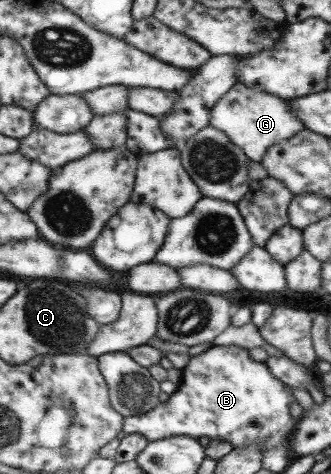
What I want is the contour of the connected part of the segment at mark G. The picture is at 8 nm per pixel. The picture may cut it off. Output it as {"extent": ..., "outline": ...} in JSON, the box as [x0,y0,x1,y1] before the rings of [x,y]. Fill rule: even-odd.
{"extent":[211,82,304,162],"outline":[[[238,82],[212,108],[211,126],[220,128],[238,146],[241,147],[251,161],[258,162],[268,148],[286,141],[296,135],[296,131],[304,129],[303,122],[296,117],[294,106],[288,98],[270,92],[256,91],[245,83]]]}

